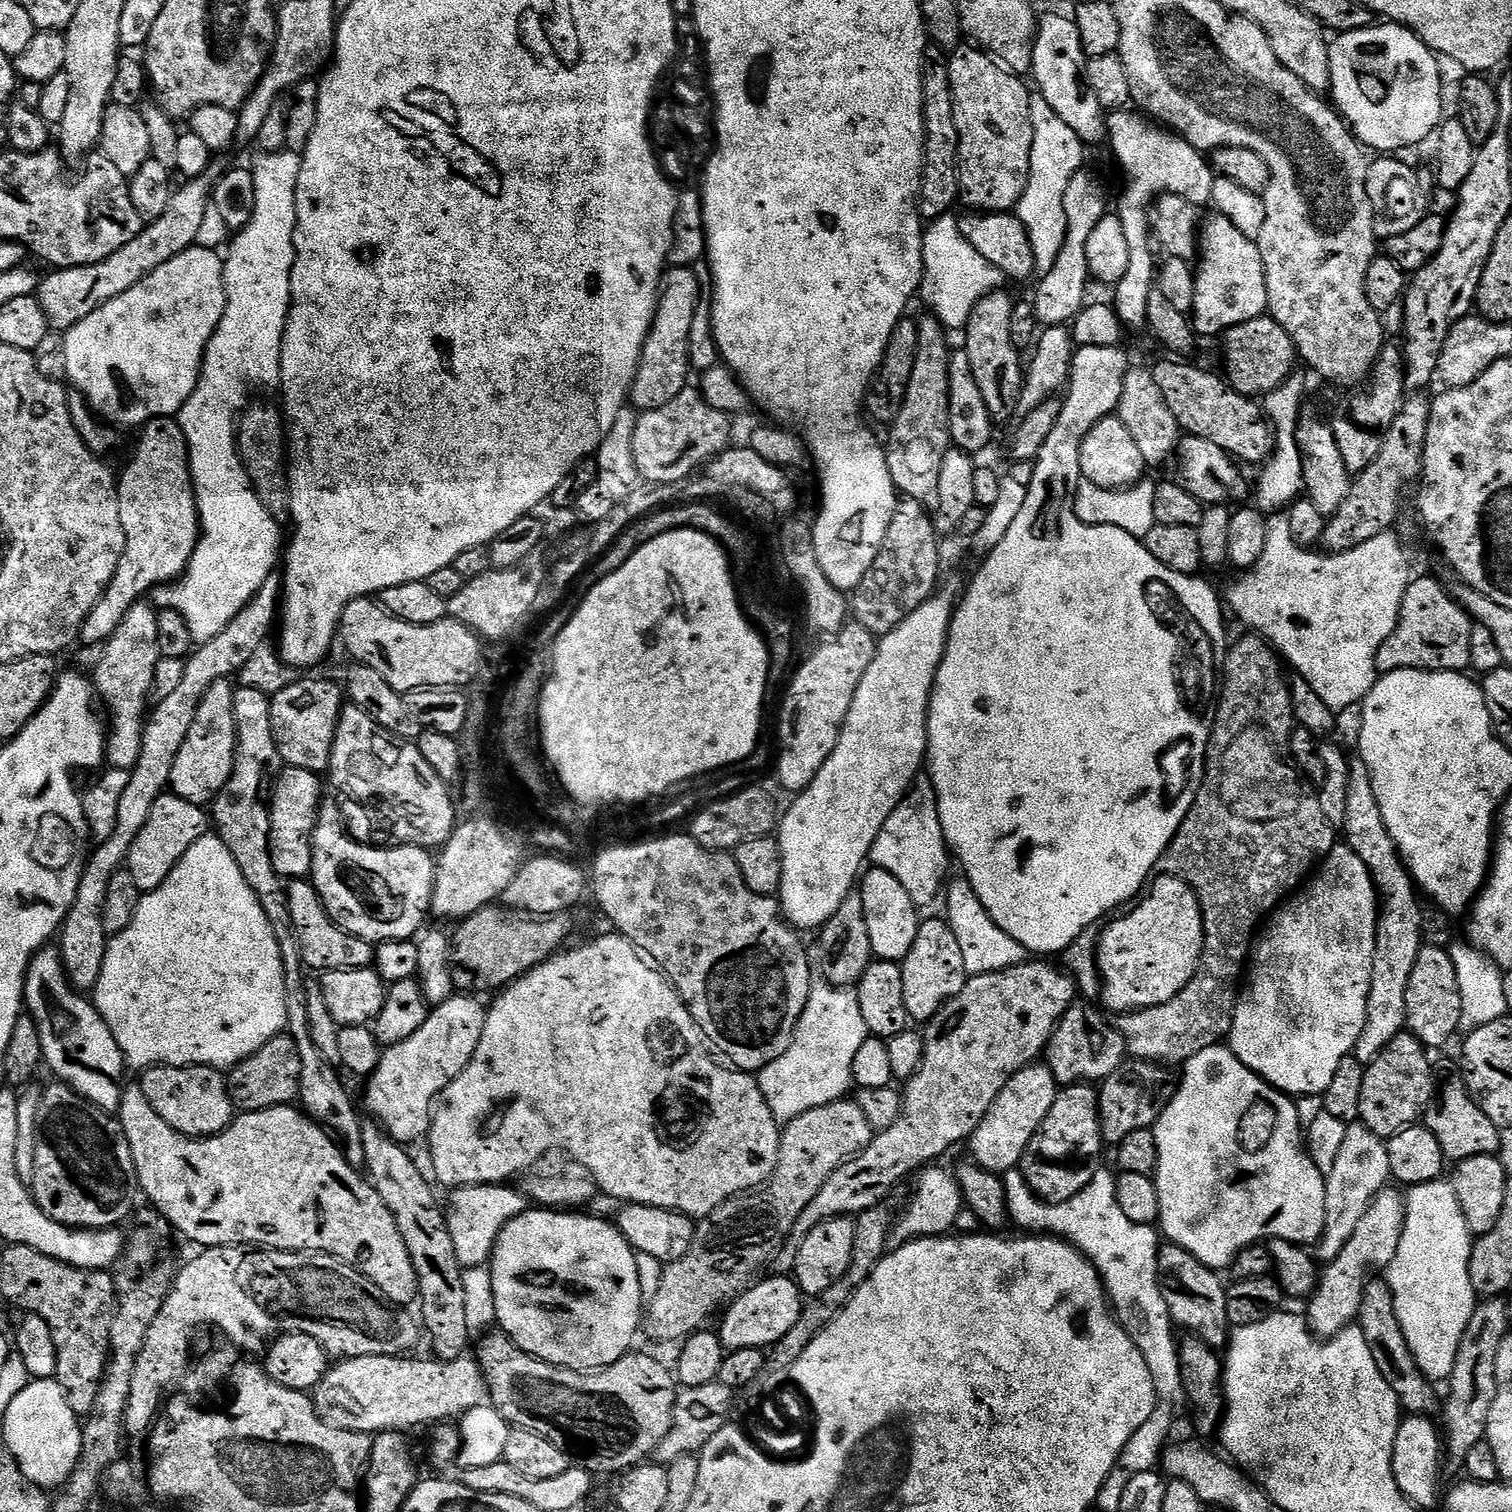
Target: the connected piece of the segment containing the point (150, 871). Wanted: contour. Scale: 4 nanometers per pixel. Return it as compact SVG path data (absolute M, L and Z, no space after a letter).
M165 794L154 802L150 809L150 818L146 818L146 826L138 830L138 838L134 838L134 846L130 846L130 854L126 861L126 871L134 878L141 893L153 892L170 878L170 870L178 866L182 854L198 842L198 838L209 835L210 816L199 804L191 804L182 798Z

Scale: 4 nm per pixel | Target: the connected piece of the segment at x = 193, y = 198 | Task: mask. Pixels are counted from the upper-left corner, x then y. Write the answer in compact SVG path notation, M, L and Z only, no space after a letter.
M205 174L189 179L184 185L177 187L172 193L162 218L145 223L144 229L134 238L134 242L126 242L122 250L110 254L102 262L94 262L90 266L74 266L73 268L57 268L49 271L49 276L39 281L38 299L42 306L42 314L46 318L49 329L63 334L73 328L86 314L94 314L98 306L110 302L110 298L118 298L118 294L126 294L130 286L138 286L146 274L154 274L162 262L170 262L178 254L193 247L198 238L198 229L202 226L203 216L212 199L213 177Z

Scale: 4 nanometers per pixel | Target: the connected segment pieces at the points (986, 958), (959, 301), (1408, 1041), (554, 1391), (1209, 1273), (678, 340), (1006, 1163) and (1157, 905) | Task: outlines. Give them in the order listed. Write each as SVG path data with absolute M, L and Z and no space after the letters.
M963 878L949 879L946 884L946 891L942 896L942 904L948 907L946 919L950 930L954 930L954 938L958 938L958 947L962 949L962 958L966 961L966 970L969 977L990 974L991 972L1001 972L1007 968L1013 968L1025 963L1026 953L1024 948L982 906L978 894L974 894L974 886Z
M952 214L940 216L924 228L922 262L924 278L920 282L919 299L928 303L927 311L937 316L948 330L963 329L981 298L1001 287L1002 273L966 242L960 233L959 219Z
M1405 1030L1365 1067L1362 1078L1362 1099L1358 1101L1359 1123L1382 1137L1393 1136L1407 1128L1417 1127L1424 1119L1424 1111L1430 1106L1438 1087L1438 1079L1432 1073L1429 1049L1423 1042Z
M502 1330L485 1331L479 1340L474 1359L484 1376L486 1396L491 1407L509 1425L534 1430L534 1434L550 1438L558 1450L566 1450L573 1465L587 1472L620 1474L637 1464L643 1464L655 1453L662 1438L670 1434L678 1381L669 1365L667 1368L662 1361L644 1352L629 1351L618 1362L595 1372L575 1372L526 1354Z
M1171 1242L1165 1243L1158 1254L1158 1274L1160 1275L1160 1289L1162 1298L1166 1298L1166 1306L1172 1315L1172 1323L1177 1329L1185 1328L1185 1333L1195 1339L1206 1342L1212 1349L1220 1350L1227 1345L1230 1339L1230 1325L1226 1314L1226 1284L1220 1281L1215 1271L1207 1268L1194 1254L1182 1250L1182 1246Z
M668 266L660 277L656 313L646 342L642 346L640 365L630 393L631 406L640 412L658 410L658 406L666 406L666 402L678 398L678 394L682 394L682 390L689 387L690 325L694 322L694 310L702 302L700 280L694 273L692 268Z
M1033 1062L1018 1074L1014 1074L1014 1078L1010 1078L1010 1082L1002 1086L1002 1094L994 1098L994 1106L990 1106L986 1118L982 1118L982 1122L973 1130L970 1137L971 1159L975 1160L978 1166L997 1174L1013 1171L1024 1157L1026 1146L1030 1146L1030 1138L1034 1138L1038 1126L1042 1126L1042 1118L1050 1114L1050 1106L1054 1106L1057 1091L1058 1085L1054 1074L1043 1063Z
M1157 875L1149 883L1145 896L1134 907L1132 912L1101 931L1096 947L1096 964L1101 979L1100 1000L1105 1004L1103 1007L1107 1011L1112 1010L1114 1014L1153 1008L1170 1002L1199 971L1204 950L1204 916L1197 896L1188 883L1176 876Z

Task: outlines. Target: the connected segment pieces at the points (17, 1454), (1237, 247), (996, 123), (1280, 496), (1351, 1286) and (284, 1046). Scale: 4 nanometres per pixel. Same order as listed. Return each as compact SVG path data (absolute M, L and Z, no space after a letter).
M55 1378L32 1380L10 1402L2 1427L2 1444L18 1462L20 1473L27 1480L45 1490L56 1487L59 1489L67 1485L68 1479L74 1475L76 1466L80 1463L81 1427L76 1411L70 1406L62 1386Z
M1212 212L1198 232L1193 331L1199 337L1221 335L1235 325L1265 315L1268 309L1265 268L1260 248L1224 215Z
M976 46L951 49L948 56L950 90L954 98L954 126L958 126L958 171L960 174L960 200L965 209L980 214L989 212L1011 213L1019 204L1028 185L1030 154L1034 146L1034 126L1030 118L1033 93L1023 84L1021 77L1008 71L987 52Z
M1289 378L1278 390L1269 392L1263 397L1262 407L1274 433L1274 447L1267 460L1259 469L1260 481L1254 484L1254 504L1261 512L1271 514L1290 509L1301 499L1304 492L1304 475L1300 461L1300 447L1298 446L1298 422L1300 411L1306 406L1304 400L1304 384L1297 378Z
M1396 1186L1383 1188L1374 1202L1370 1202L1370 1210L1366 1210L1362 1222L1358 1222L1358 1230L1354 1230L1350 1242L1346 1242L1342 1254L1323 1265L1316 1290L1307 1301L1306 1319L1313 1337L1337 1336L1343 1328L1349 1327L1359 1317L1362 1290L1373 1275L1372 1268L1387 1269L1398 1254L1398 1242L1402 1242L1406 1211L1404 1196L1399 1191L1403 1192Z
M287 1034L270 1038L270 1042L262 1046L262 1050L250 1054L250 1058L246 1058L241 1064L234 1065L226 1076L232 1107L237 1113L291 1105L299 1097L301 1078L302 1057L298 1054L294 1038Z

